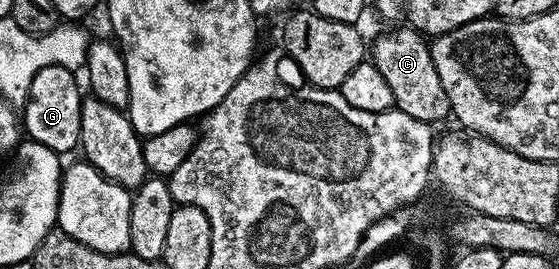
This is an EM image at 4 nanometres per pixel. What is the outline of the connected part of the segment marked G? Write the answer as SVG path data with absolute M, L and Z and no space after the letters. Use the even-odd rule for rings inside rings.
M58 65L46 66L32 79L24 106L24 129L29 140L39 141L53 153L65 155L69 149L77 150L80 145L81 105L83 91L78 90L78 78L72 70Z

